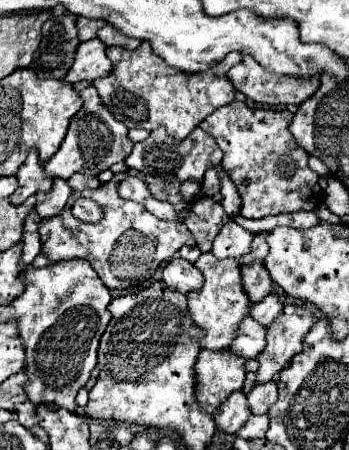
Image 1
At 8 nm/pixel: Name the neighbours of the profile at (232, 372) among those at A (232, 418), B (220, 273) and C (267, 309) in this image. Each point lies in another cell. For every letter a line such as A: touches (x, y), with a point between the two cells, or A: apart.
A: touches (225, 399)
B: touches (213, 350)
C: apart

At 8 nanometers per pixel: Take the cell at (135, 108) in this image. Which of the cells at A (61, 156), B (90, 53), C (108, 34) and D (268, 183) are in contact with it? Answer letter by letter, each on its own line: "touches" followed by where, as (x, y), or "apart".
A: touches (107, 107)
B: touches (111, 66)
C: touches (125, 48)
D: touches (215, 110)

